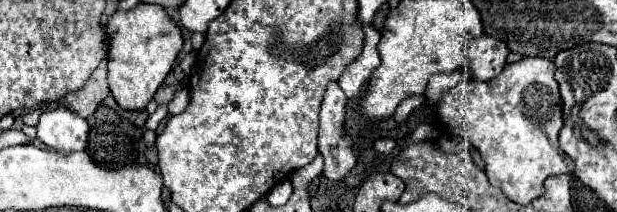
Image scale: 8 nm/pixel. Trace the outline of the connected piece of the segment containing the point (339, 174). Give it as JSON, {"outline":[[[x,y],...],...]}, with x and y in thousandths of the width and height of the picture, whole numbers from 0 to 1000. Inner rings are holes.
{"outline":[[[535,382],[525,429],[525,476],[519,514],[519,627],[515,712],[525,741],[525,825],[548,863],[577,778],[577,731],[567,693],[564,646],[554,618],[558,590],[558,495],[561,448],[548,382]]]}

